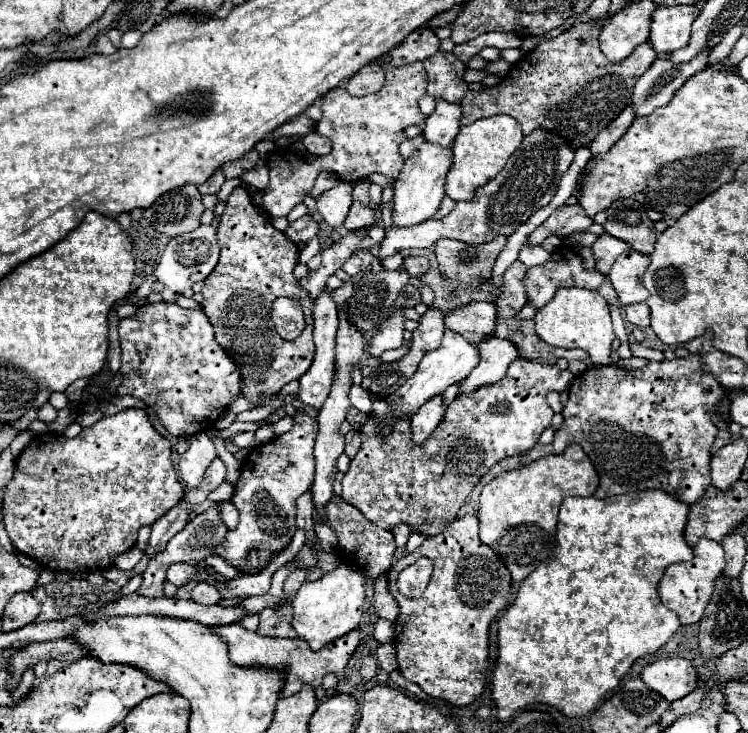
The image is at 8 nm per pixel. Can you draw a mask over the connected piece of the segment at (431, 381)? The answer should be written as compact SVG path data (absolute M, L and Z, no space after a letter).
M445 330L445 336L441 340L441 346L437 350L431 350L423 356L417 372L403 384L399 386L399 390L395 390L387 400L391 402L391 410L395 416L411 416L415 414L415 410L419 410L419 406L423 406L429 398L433 398L435 394L445 392L447 386L467 378L467 374L475 368L475 364L479 362L479 344L475 342L467 342L461 334Z

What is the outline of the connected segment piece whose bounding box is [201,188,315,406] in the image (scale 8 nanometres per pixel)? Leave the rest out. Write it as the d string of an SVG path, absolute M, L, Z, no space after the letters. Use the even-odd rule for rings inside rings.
M235 188L229 194L217 240L221 256L205 280L201 306L215 328L217 344L239 368L243 398L259 406L259 400L273 398L285 384L299 380L313 362L313 306L309 292L293 276L299 250L283 232L271 226L267 214L257 208L243 188ZM281 296L299 300L305 312L307 326L295 340L283 340L271 320L271 306Z

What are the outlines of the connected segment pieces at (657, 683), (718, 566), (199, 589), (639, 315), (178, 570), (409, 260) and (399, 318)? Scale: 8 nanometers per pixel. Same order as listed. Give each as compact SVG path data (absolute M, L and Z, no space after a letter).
M661 658L641 670L641 680L667 702L675 702L697 688L697 668L685 658Z
M701 538L697 542L697 546L693 548L693 552L695 552L693 560L679 562L679 564L671 564L665 570L665 576L659 582L661 602L667 608L671 608L671 610L677 612L681 624L697 624L701 620L701 616L705 612L705 606L711 600L715 580L721 574L721 570L725 568L725 552L723 552L723 546L717 544L715 540Z
M195 584L195 588L191 590L191 600L211 606L211 604L217 604L221 600L221 594L211 584Z
M629 304L625 306L625 318L639 328L647 328L649 326L649 308L645 304Z
M173 564L167 570L167 580L175 586L183 586L191 580L193 574L195 574L195 566L191 566L191 564Z
M405 256L403 258L403 268L411 274L411 276L421 276L429 266L429 260L423 256Z
M405 308L395 310L369 340L369 348L373 356L381 356L385 350L399 348L403 344L403 330L405 330Z

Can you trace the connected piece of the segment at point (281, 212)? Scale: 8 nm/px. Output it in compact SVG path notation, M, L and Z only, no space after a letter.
M389 60L383 62L383 72L385 72L385 84L377 94L353 98L343 88L333 88L321 98L323 118L315 124L315 132L327 136L333 142L333 148L327 156L319 156L315 162L303 162L299 156L289 154L285 150L275 150L271 154L269 158L271 178L279 178L279 180L269 182L263 194L263 206L273 218L287 216L295 204L303 202L303 196L313 188L315 176L323 170L337 174L345 182L363 180L367 174L373 172L383 174L389 180L397 178L399 170L403 168L399 144L405 140L405 128L411 124L421 124L425 120L417 102L419 98L425 96L427 74L423 70L423 62L393 66Z

